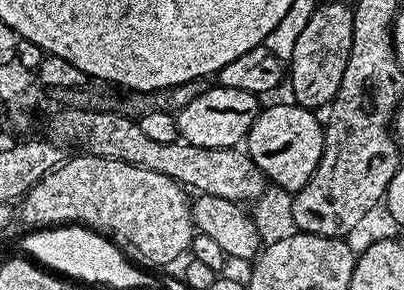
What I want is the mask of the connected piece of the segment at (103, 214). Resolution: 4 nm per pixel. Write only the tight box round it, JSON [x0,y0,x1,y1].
[18,155,194,271]

